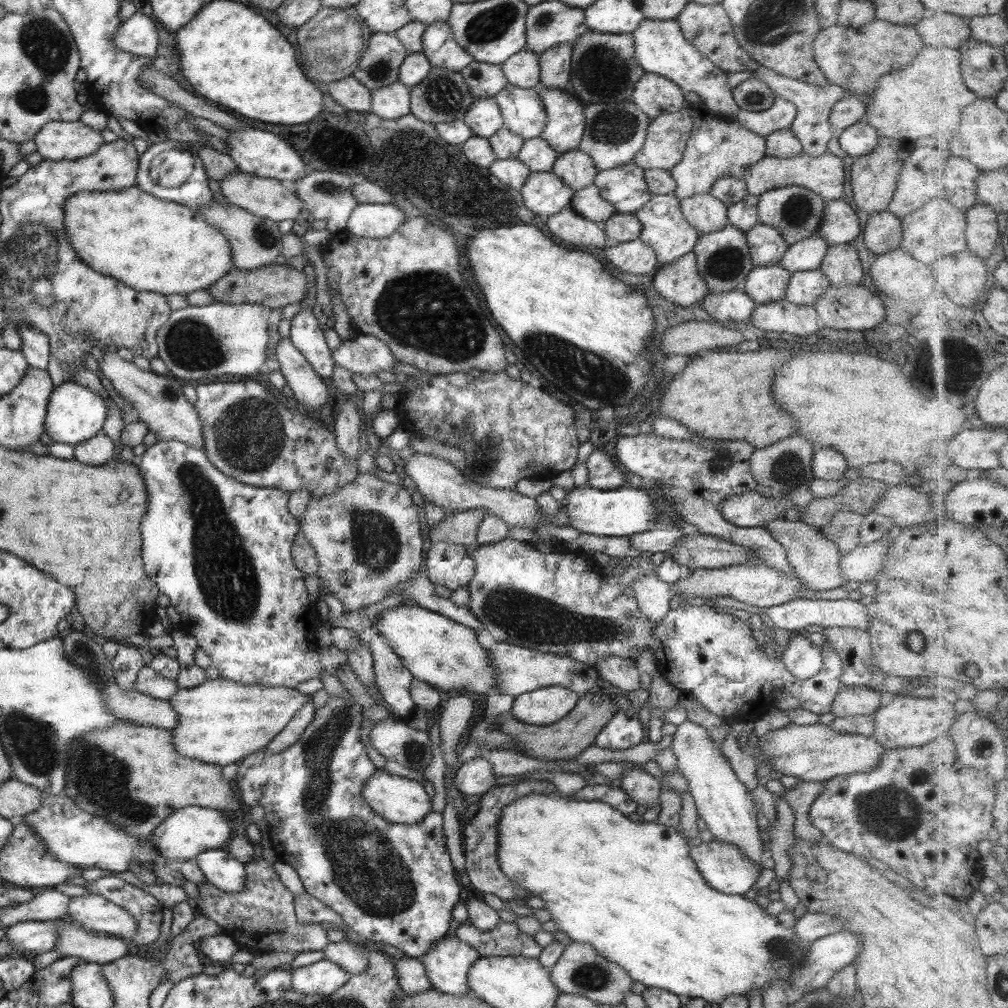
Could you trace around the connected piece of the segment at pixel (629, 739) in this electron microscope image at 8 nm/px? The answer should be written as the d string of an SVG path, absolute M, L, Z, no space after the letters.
M611 692L616 713L613 718L599 731L594 744L607 750L623 750L641 742L643 724L638 719L638 709L634 709L621 694Z

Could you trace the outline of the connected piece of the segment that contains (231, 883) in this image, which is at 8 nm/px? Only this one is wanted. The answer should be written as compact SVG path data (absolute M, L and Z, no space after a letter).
M207 850L194 859L206 882L223 892L239 892L245 884L244 864L233 859L225 850Z

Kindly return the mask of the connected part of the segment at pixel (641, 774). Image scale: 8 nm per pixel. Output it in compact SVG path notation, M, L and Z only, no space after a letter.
M639 766L625 771L617 783L619 788L623 789L637 805L642 804L649 809L660 802L658 799L660 793L659 780L643 769L639 769Z

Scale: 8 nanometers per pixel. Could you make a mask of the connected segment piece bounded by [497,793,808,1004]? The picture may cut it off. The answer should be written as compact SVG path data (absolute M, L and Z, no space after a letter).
M529 793L525 796L517 797L515 800L510 800L503 808L500 810L497 821L497 863L499 864L499 871L505 875L505 879L511 881L511 883L517 885L519 889L523 889L530 894L530 896L536 896L540 898L545 903L545 909L549 912L551 916L551 922L554 922L557 926L557 930L565 932L565 934L572 940L572 942L579 942L581 944L588 944L592 946L592 949L599 955L602 956L605 960L616 964L621 967L627 977L631 981L639 982L645 987L659 988L659 990L667 990L676 994L677 996L683 995L688 996L689 998L703 998L706 1003L719 1004L721 999L724 999L727 995L749 995L751 990L757 989L757 991L762 994L763 990L773 982L773 980L781 980L783 986L789 987L789 978L791 978L792 970L804 959L804 954L807 952L808 944L801 942L792 931L792 928L787 928L781 926L777 922L777 918L773 916L768 916L764 913L764 910L757 906L755 902L747 900L747 898L742 897L741 895L730 895L730 894L721 894L717 891L713 891L711 887L707 886L705 881L701 879L697 867L695 867L695 862L689 859L689 844L687 838L683 837L674 828L669 828L663 824L657 822L633 822L627 819L627 816L621 814L618 810L614 810L613 807L608 804L602 803L601 801L586 801L586 800L575 800L568 799L567 797L562 797L561 795L544 795L541 793Z

